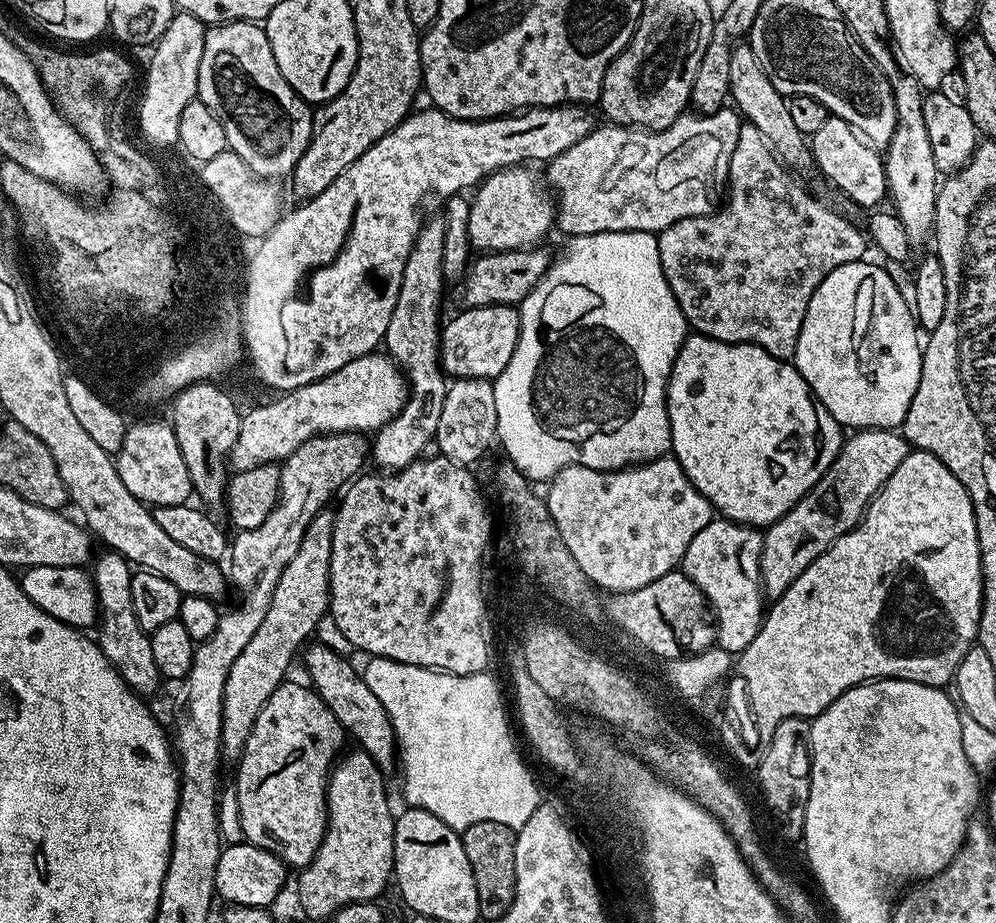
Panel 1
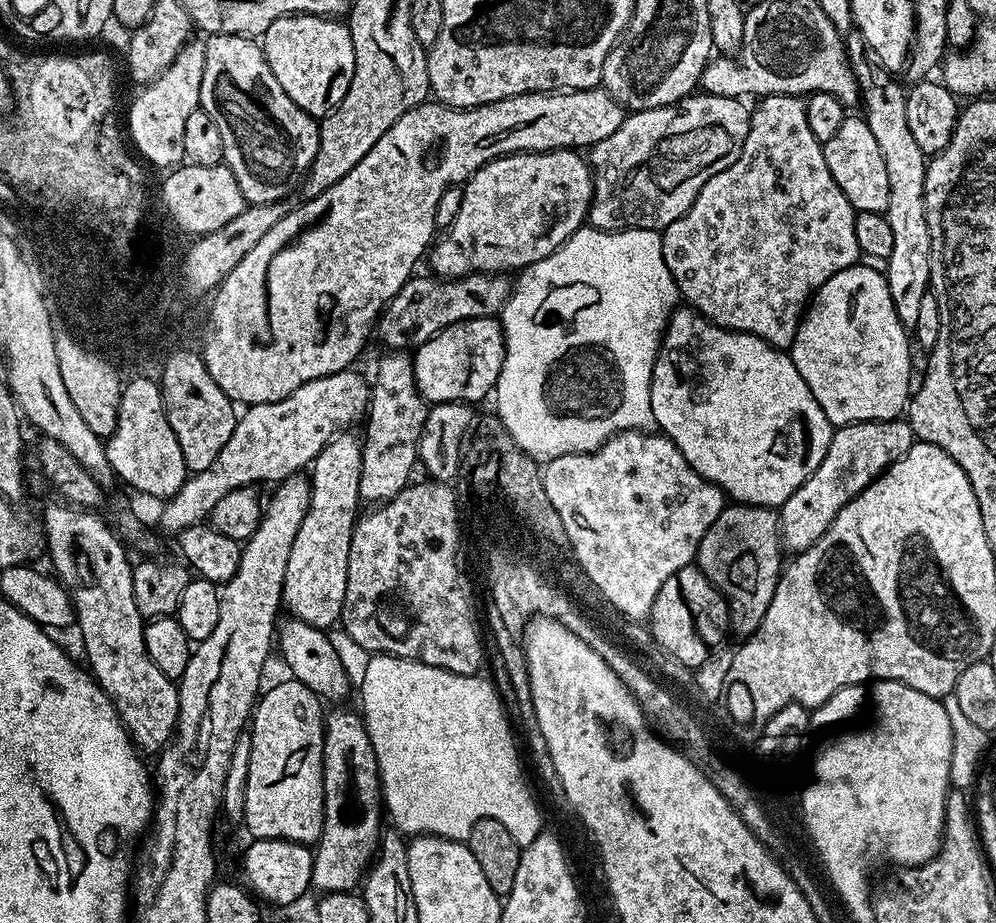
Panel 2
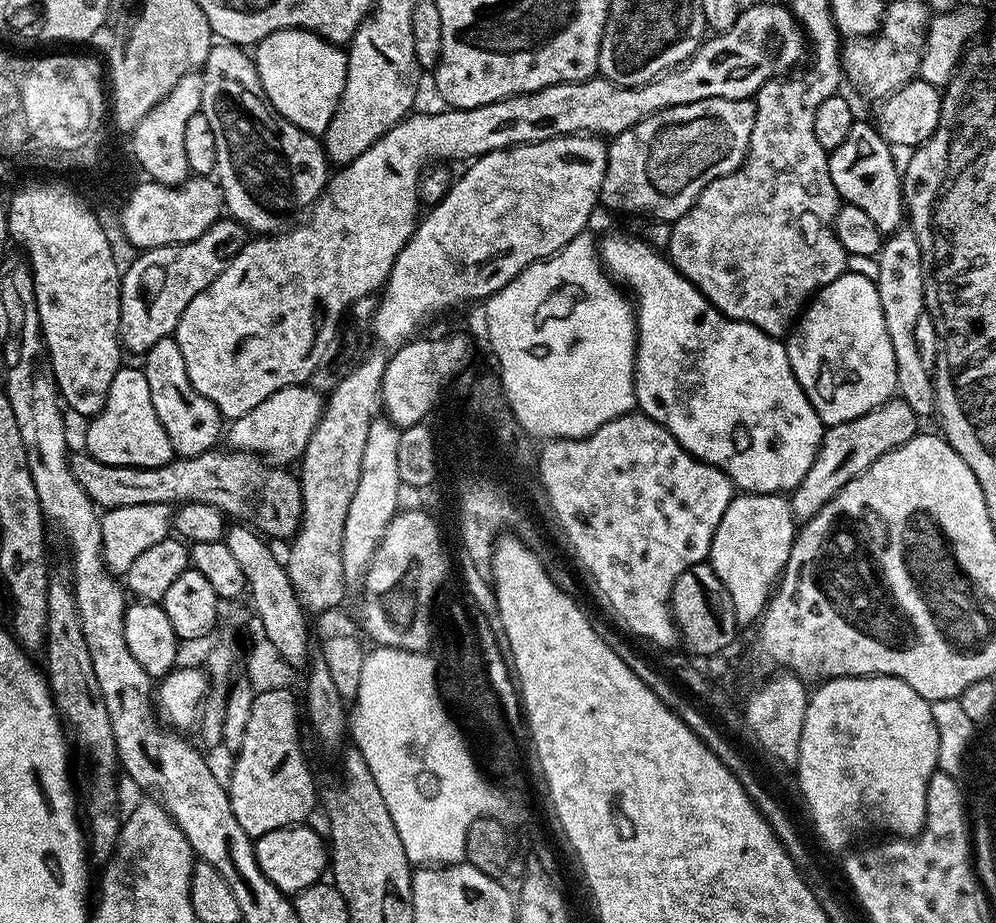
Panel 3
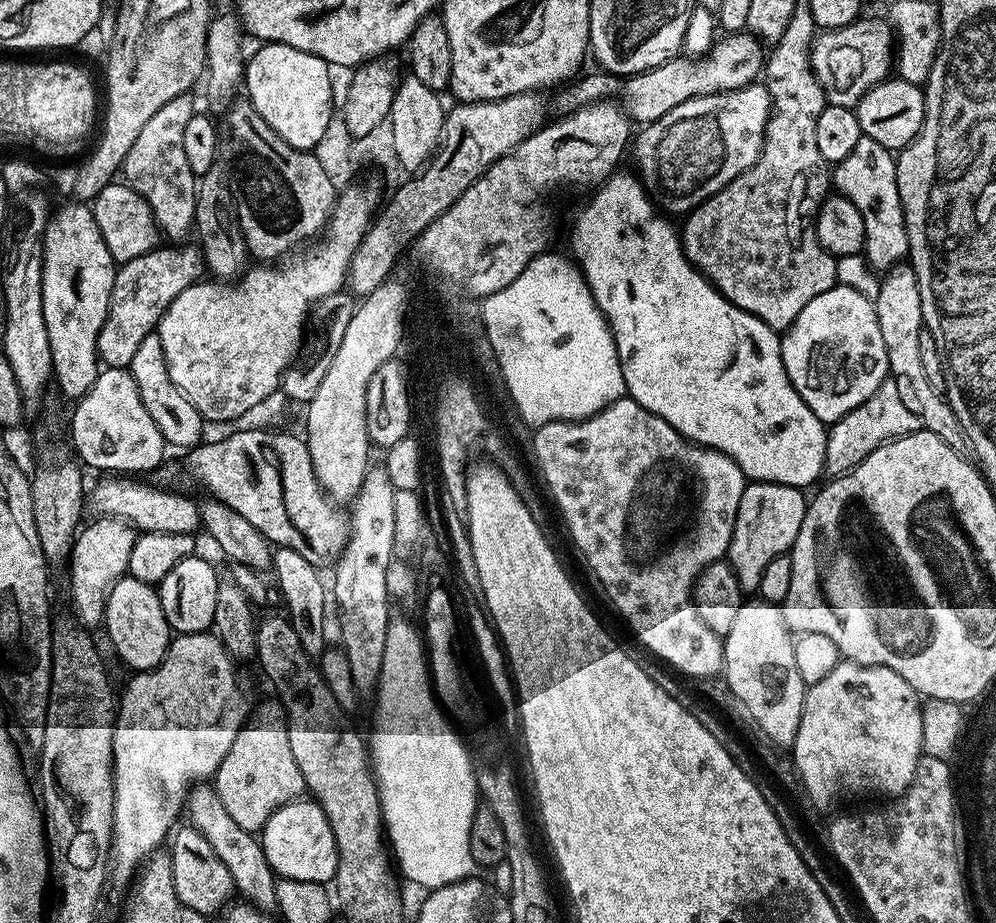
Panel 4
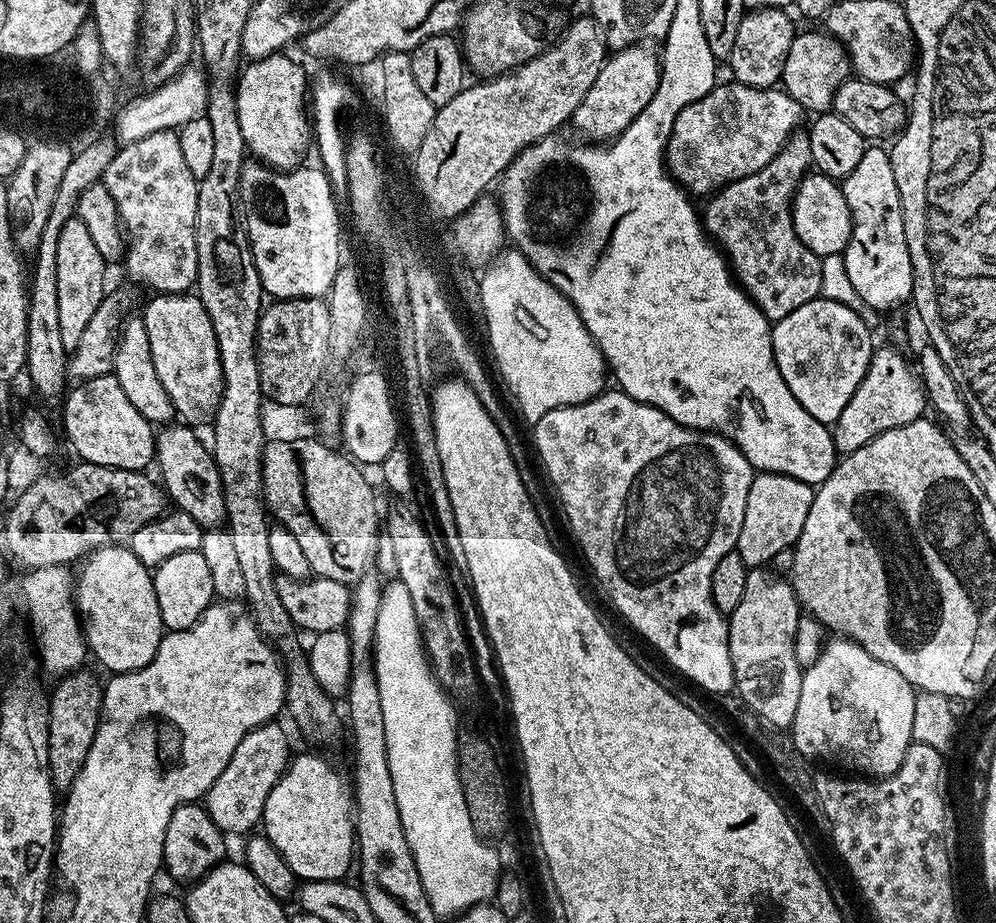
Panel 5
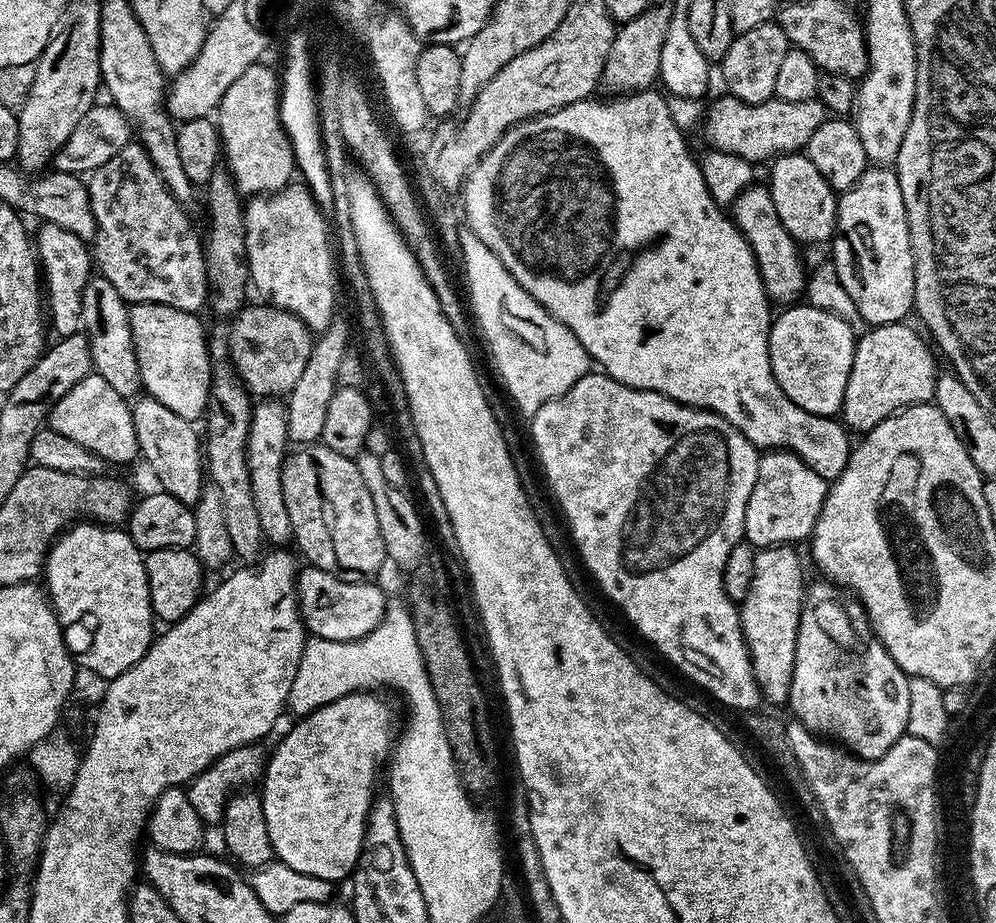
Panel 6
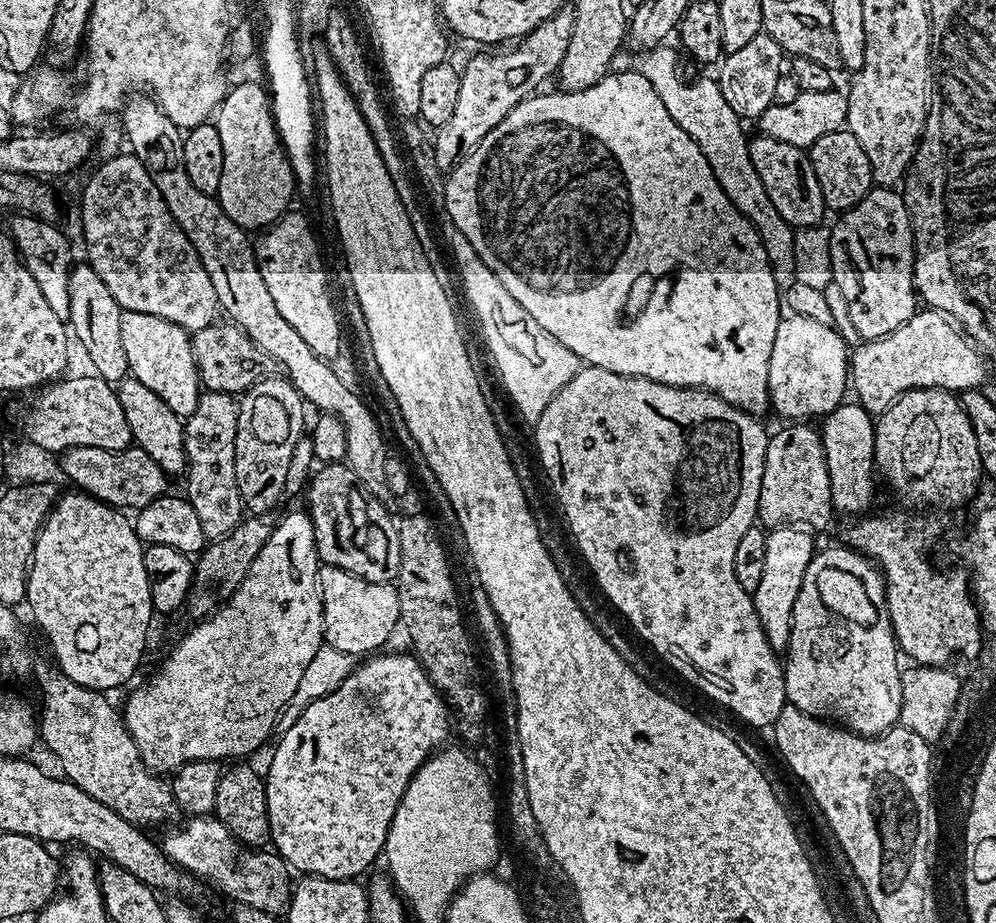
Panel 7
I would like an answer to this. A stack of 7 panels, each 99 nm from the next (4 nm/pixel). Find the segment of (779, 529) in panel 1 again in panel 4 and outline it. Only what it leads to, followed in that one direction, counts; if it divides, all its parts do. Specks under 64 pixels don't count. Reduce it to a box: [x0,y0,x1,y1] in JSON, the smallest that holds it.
[824,378,921,477]

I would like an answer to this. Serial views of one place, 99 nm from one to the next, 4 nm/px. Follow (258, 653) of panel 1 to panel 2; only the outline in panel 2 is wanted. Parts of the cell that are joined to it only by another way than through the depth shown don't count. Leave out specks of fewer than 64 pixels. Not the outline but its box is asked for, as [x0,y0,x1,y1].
[283,434,362,629]

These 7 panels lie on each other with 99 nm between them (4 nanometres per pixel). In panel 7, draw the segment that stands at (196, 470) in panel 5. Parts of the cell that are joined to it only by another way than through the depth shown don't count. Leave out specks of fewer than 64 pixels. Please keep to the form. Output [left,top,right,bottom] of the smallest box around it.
[115,374,185,477]

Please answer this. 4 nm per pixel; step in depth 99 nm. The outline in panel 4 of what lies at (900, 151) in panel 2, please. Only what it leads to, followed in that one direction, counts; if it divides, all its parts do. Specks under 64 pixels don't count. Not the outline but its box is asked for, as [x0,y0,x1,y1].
[874,262,966,453]

